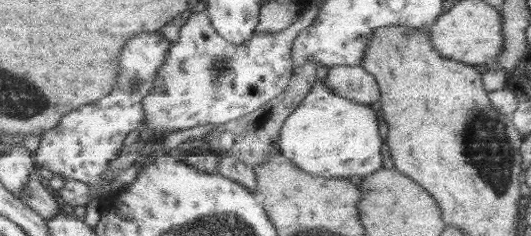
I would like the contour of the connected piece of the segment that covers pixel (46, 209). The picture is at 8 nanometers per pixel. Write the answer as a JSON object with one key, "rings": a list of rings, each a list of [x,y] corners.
{"rings":[[[34,170],[29,177],[29,182],[23,191],[21,199],[34,211],[37,211],[43,218],[50,219],[60,213],[63,213],[61,205],[57,203],[57,195],[52,193],[46,182]]]}

